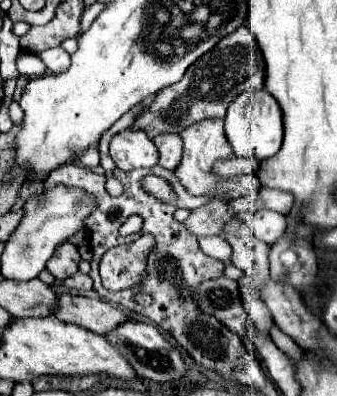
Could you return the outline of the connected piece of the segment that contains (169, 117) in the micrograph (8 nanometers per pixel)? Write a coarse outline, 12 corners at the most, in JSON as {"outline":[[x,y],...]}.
{"outline":[[245,23],[159,91],[135,121],[147,135],[223,119],[263,89],[265,61]]}

